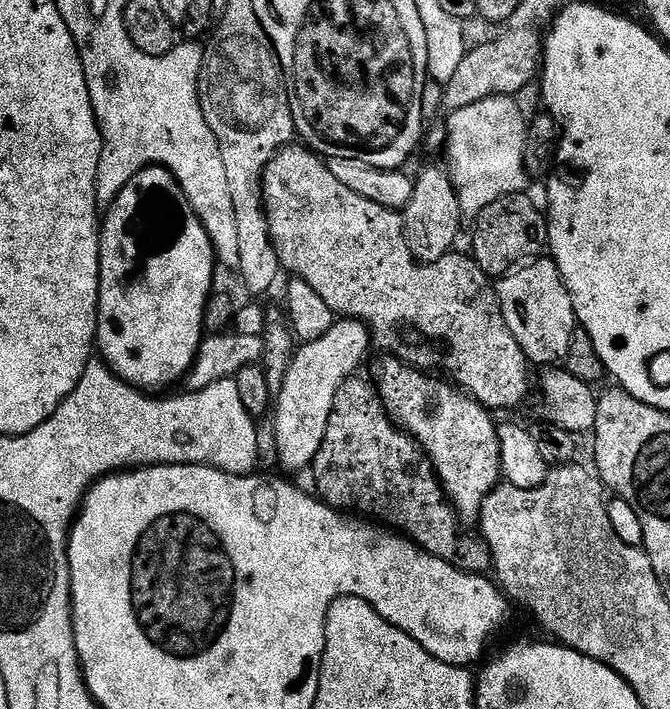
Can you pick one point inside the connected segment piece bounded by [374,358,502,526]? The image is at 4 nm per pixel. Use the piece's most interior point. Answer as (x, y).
(457, 433)

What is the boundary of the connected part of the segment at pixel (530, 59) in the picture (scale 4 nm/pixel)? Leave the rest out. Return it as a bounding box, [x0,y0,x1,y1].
[443,27,542,114]

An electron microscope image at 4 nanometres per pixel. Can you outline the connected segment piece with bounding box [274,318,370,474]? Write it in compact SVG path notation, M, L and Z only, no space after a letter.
M340 318L322 338L301 343L295 349L292 360L288 364L282 388L274 396L274 423L277 430L279 467L289 474L311 469L322 442L326 438L326 426L330 422L330 414L334 410L336 392L344 380L353 379L357 375L356 367L364 360L370 344L370 329L363 320Z

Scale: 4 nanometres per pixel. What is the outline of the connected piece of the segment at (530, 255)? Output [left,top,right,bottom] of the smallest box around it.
[471,194,548,278]

